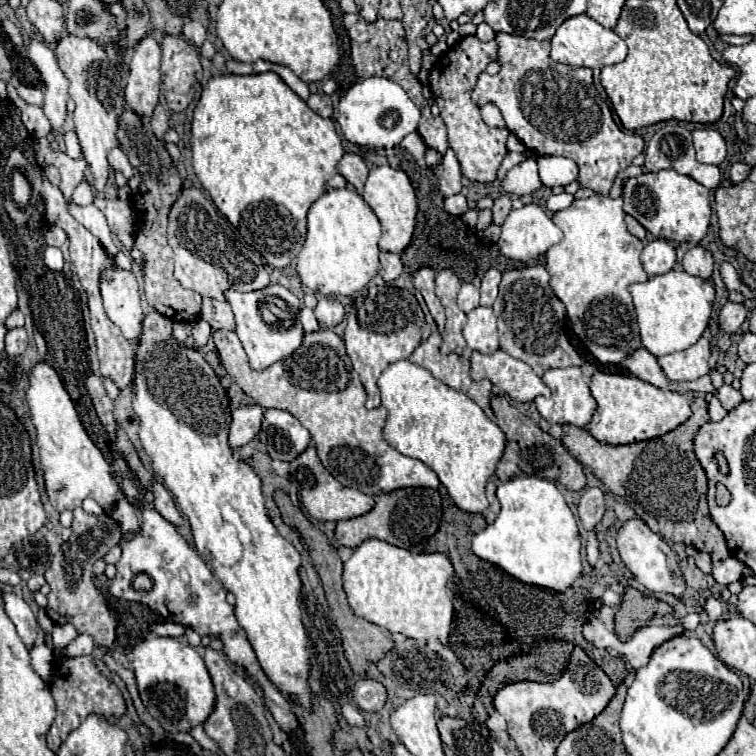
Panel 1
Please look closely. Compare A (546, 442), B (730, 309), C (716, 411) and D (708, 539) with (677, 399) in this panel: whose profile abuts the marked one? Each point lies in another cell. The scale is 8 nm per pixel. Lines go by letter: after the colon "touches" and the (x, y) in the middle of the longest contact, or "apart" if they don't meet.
A: apart
B: apart
C: apart
D: touches (641, 440)

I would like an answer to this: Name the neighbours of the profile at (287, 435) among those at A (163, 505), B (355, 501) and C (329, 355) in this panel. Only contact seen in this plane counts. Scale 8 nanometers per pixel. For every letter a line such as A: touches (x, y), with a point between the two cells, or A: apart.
A: apart
B: touches (300, 453)
C: touches (293, 417)

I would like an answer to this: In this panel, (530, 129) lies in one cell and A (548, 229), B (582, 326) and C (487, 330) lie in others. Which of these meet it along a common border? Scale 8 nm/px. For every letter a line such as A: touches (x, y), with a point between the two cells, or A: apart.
A: apart
B: touches (601, 193)
C: apart

